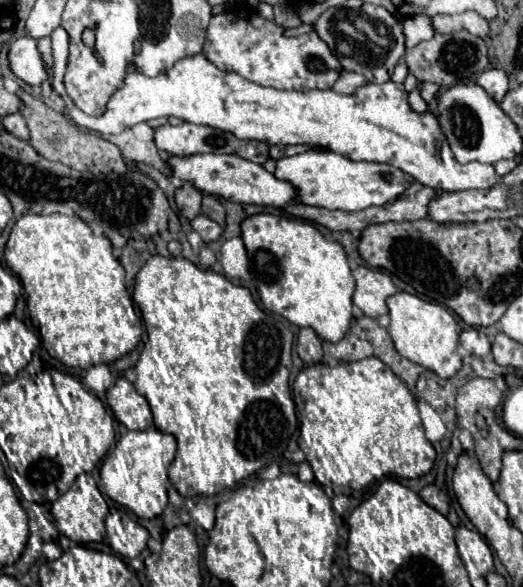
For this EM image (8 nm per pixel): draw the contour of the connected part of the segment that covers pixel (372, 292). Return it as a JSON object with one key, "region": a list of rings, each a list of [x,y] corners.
{"region":[[[356,267],[352,271],[356,279],[354,305],[368,317],[380,317],[388,311],[386,299],[398,289],[387,271],[372,267]]]}

